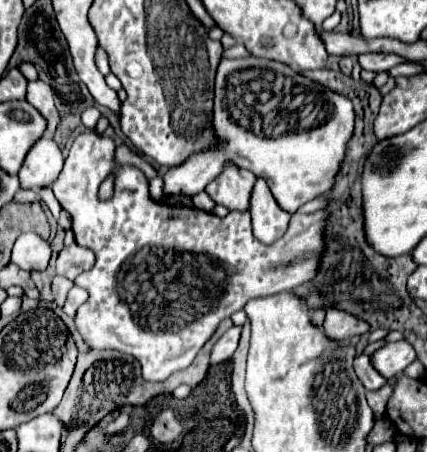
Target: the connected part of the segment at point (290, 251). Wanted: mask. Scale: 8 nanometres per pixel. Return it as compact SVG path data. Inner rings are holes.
M95 131L79 133L59 177L51 185L61 207L71 213L77 245L91 249L97 257L93 269L79 275L79 281L75 279L75 283L89 291L89 299L75 313L75 327L89 349L113 349L133 355L143 367L145 381L165 381L175 371L189 367L217 325L239 311L249 299L289 291L315 277L319 255L323 251L325 213L293 213L285 235L271 245L263 245L251 233L249 211L229 211L225 217L219 217L195 207L167 207L151 201L147 177L137 167L117 167L115 195L111 201L103 203L95 195L95 185L101 185L101 181L115 169L113 153L113 139ZM181 265L183 269L191 267L193 271L183 275ZM165 267L177 267L179 275L165 275ZM125 287L135 287L135 295L125 291Z

